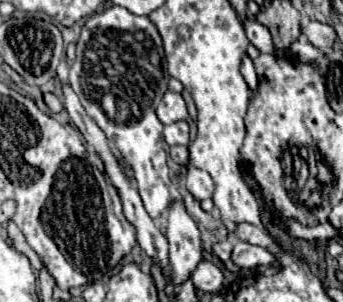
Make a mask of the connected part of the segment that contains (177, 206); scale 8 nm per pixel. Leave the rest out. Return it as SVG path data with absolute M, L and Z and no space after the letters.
M175 198L169 204L165 236L169 240L169 260L171 260L173 280L183 282L193 274L203 254L201 254L199 228L185 210L181 198Z

